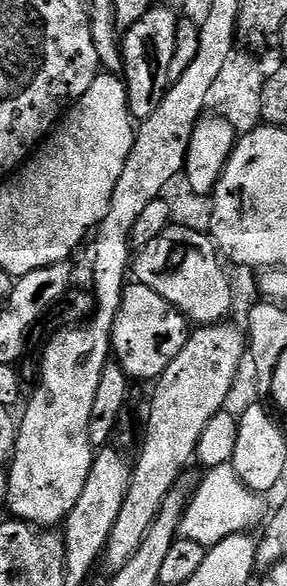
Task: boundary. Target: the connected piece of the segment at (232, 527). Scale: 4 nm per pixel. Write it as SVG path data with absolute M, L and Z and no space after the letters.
M232 465L213 466L206 474L208 475L201 480L196 494L194 490L188 499L188 505L184 507L180 525L180 534L183 537L211 548L230 536L251 531L253 529L251 526L259 527L265 521L266 510L264 514L263 502L265 499L259 493L248 489L235 474Z

